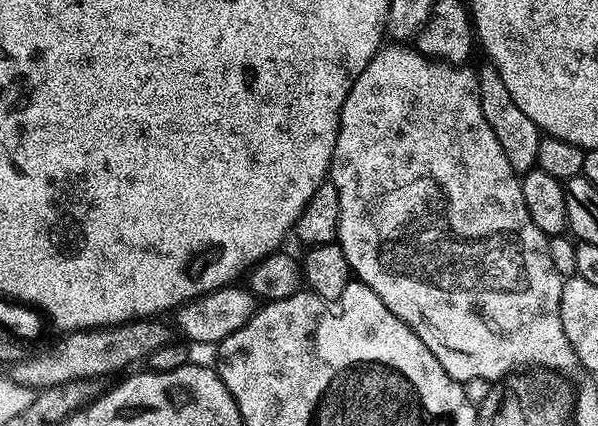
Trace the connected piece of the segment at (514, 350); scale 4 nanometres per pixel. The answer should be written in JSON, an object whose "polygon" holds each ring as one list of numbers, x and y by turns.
{"polygon":[[384,46,374,54,374,58,370,58,366,70,362,70,362,74,358,74,358,82,354,82,354,86,350,86,350,94,346,94,346,102,342,102,340,129,338,130,338,138,334,142,334,154,330,169,330,183,338,190,338,202,340,203,340,235,338,237,340,249,346,254,346,262,351,275,366,286,370,286,370,290,374,290,374,294,378,294,378,298,382,298,382,302,386,302,386,310,390,310,390,314,402,318,402,322,406,322,406,326,410,326,410,330,414,330,414,334,418,334,418,338,422,338,422,342,426,342,426,350,430,350,430,354,434,354,434,358,438,358,438,362,442,362,442,370,446,370,446,374,450,374,450,378,461,382,466,380,499,382,511,377,517,370,524,370,520,368,526,367,527,364,533,364,536,368,553,368,556,372,564,372,567,368,572,367,575,369,578,364,576,351,570,346,570,342,566,338,566,330,562,330,560,303,562,302,562,286,565,277,560,276,558,270,554,270,554,261,550,258,550,246,548,245,549,237,545,236,542,230,538,230,538,226,534,226,534,222,530,218,530,210,526,210,526,198,522,198,520,182,521,177,514,170,514,166,510,166,506,154,502,154,502,146,498,146,498,138,494,134,494,130,490,130,490,122,486,122,486,114,482,114,482,102,478,98,478,82,475,71,471,67,443,64,440,60,430,60,412,46]]}

